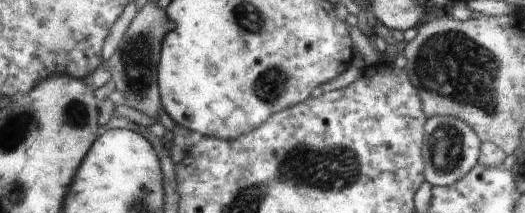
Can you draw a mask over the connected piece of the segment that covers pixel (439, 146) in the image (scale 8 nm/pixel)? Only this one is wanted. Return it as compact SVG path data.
M442 115L428 117L421 146L426 182L433 187L446 187L457 181L478 163L481 143L478 135L462 119Z

